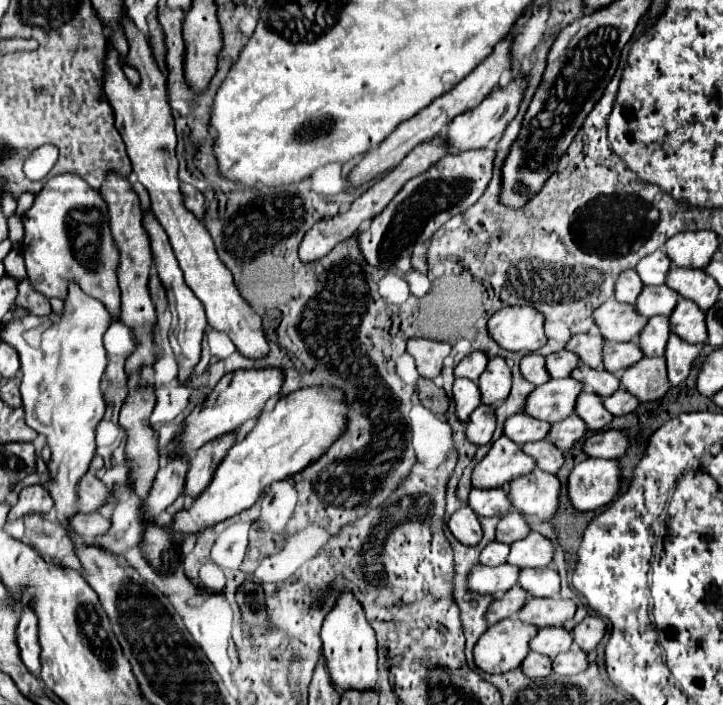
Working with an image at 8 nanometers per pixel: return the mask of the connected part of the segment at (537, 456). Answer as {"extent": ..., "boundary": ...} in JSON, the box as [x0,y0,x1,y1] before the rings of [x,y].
{"extent":[522,440,564,474],"boundary":[[[538,440],[538,442],[528,442],[522,446],[522,450],[536,460],[536,466],[544,472],[558,474],[558,470],[564,466],[564,452],[556,448],[550,440]]]}

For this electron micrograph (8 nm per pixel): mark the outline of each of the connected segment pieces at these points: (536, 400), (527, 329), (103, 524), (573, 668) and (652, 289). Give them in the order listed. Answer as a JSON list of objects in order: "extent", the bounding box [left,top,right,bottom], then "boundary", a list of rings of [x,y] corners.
[{"extent":[524,378,584,424],"boundary":[[[574,378],[548,380],[528,396],[524,410],[526,414],[550,424],[560,422],[574,414],[572,408],[576,408],[576,396],[580,396],[582,390],[584,386]]]},{"extent":[488,306,548,352],"boundary":[[[506,306],[488,320],[492,338],[510,352],[536,352],[548,336],[544,332],[544,314],[532,306]]]},{"extent":[70,514,110,540],"boundary":[[[78,514],[70,520],[70,524],[74,526],[74,532],[80,532],[82,540],[94,540],[96,536],[108,532],[110,518],[102,514]]]},{"extent":[552,648,588,676],"boundary":[[[572,648],[564,654],[558,654],[552,660],[552,668],[556,674],[560,676],[572,676],[578,672],[584,672],[588,668],[588,652],[584,652],[582,648]]]},{"extent":[636,284,678,318],"boundary":[[[666,284],[646,286],[636,300],[636,310],[646,318],[652,318],[656,314],[670,316],[676,304],[678,304],[678,292],[672,292],[672,288],[668,288]]]}]

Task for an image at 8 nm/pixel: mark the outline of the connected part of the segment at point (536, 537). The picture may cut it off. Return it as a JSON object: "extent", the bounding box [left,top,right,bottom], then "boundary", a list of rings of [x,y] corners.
{"extent":[508,532,554,568],"boundary":[[[530,532],[524,540],[518,540],[510,546],[508,564],[516,564],[520,568],[544,568],[550,566],[552,560],[554,546],[546,536],[538,532]]]}

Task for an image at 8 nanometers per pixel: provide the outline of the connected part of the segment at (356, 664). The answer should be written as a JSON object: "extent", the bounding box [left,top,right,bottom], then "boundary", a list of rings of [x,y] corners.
{"extent":[322,592,378,688],"boundary":[[[342,592],[336,598],[336,604],[326,614],[322,624],[322,646],[326,656],[326,666],[330,672],[330,678],[336,688],[376,688],[378,670],[376,670],[376,634],[372,632],[372,626],[368,624],[362,604],[354,598],[352,592]]]}

